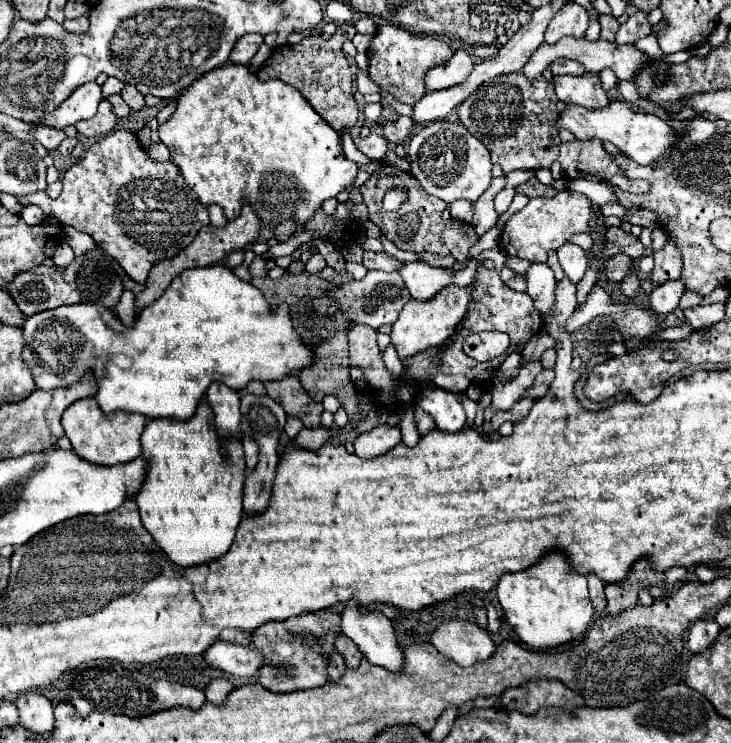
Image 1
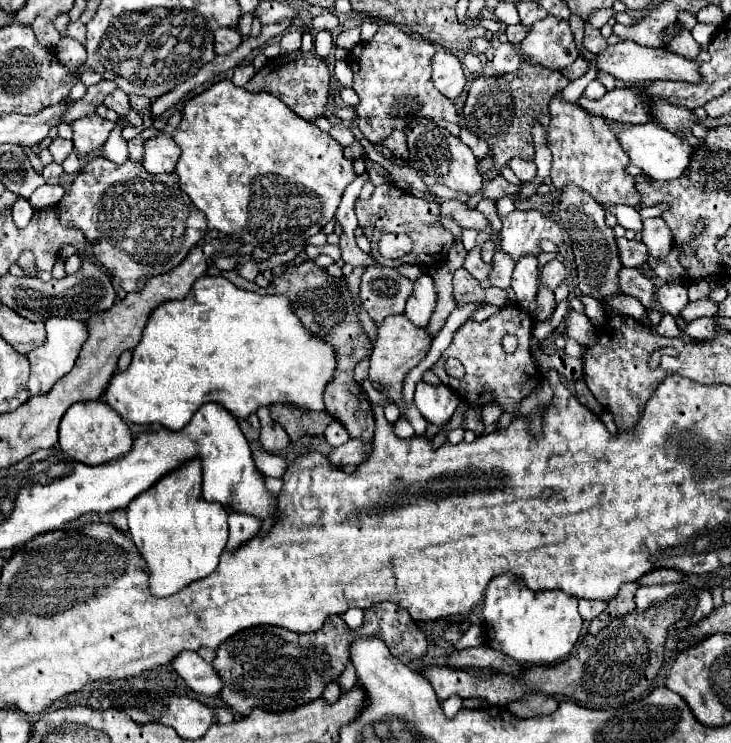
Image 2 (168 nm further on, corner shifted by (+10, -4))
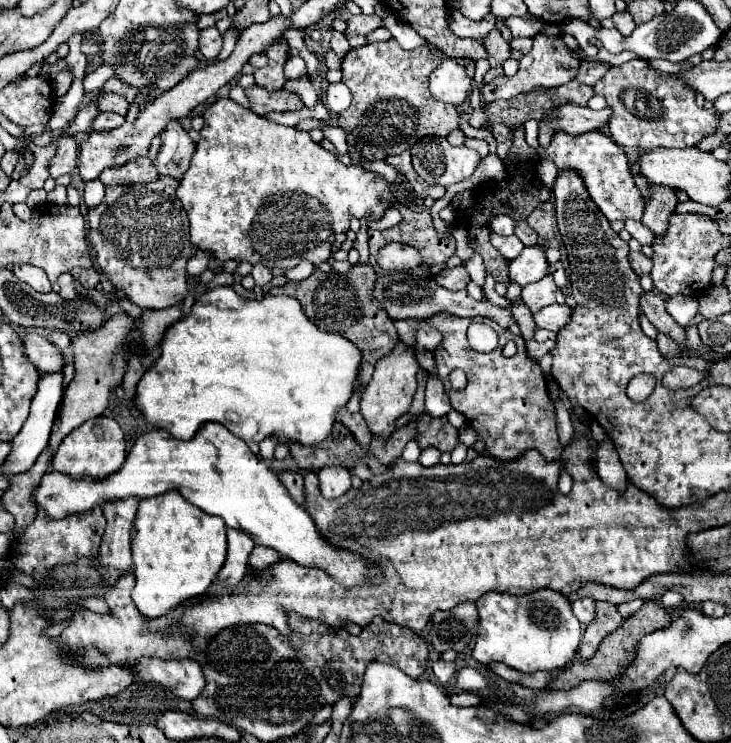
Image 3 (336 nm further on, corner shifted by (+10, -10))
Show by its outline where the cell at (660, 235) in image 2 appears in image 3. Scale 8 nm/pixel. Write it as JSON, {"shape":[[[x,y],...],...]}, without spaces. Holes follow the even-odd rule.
{"shape":[[[651,184],[651,198],[647,200],[645,214],[641,222],[655,234],[655,238],[663,238],[669,228],[669,216],[677,204],[677,196],[669,186]]]}

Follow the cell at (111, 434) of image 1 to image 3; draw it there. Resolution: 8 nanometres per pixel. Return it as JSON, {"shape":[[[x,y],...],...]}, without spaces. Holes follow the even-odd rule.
{"shape":[[[99,416],[99,418],[93,418],[89,422],[83,422],[81,426],[77,426],[77,430],[69,432],[57,454],[53,456],[53,468],[63,472],[63,474],[71,474],[75,478],[81,478],[81,476],[91,476],[91,478],[105,478],[113,472],[117,472],[123,462],[125,462],[125,434],[123,430],[119,428],[119,424],[113,420],[113,418],[107,418],[107,416]]]}

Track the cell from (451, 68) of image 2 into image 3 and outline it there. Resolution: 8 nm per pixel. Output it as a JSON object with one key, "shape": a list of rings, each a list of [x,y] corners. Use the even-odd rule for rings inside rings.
{"shape":[[[445,58],[429,78],[429,90],[433,98],[447,104],[463,104],[471,90],[471,78],[465,72],[465,66],[457,60]]]}

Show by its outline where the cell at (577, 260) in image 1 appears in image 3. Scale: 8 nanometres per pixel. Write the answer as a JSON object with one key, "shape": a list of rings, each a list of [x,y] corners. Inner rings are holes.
{"shape":[[[547,274],[547,276],[541,278],[539,282],[525,286],[521,298],[523,298],[523,302],[527,304],[527,308],[529,308],[531,312],[535,312],[535,310],[545,308],[545,306],[549,306],[549,304],[555,302],[555,290],[557,290],[557,286],[555,286],[555,282],[553,282],[553,276]]]}

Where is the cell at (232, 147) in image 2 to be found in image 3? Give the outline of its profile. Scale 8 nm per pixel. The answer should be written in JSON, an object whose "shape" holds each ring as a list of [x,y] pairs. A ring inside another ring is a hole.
{"shape":[[[231,98],[213,102],[203,112],[203,120],[205,126],[199,130],[201,140],[177,188],[177,198],[189,214],[191,242],[201,250],[213,252],[223,262],[233,258],[269,268],[293,268],[301,260],[309,260],[317,266],[331,256],[335,234],[349,230],[351,216],[363,218],[371,214],[379,220],[393,204],[393,198],[399,202],[413,200],[409,190],[387,184],[363,166],[343,164],[321,144],[313,142],[309,132],[271,122]]]}

